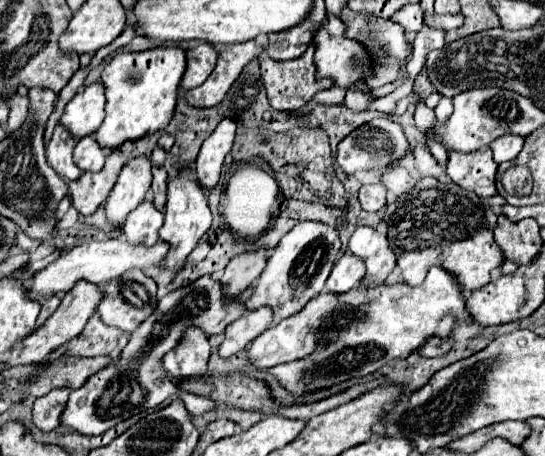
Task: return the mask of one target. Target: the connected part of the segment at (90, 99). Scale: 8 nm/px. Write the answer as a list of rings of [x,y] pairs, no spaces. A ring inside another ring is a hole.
[[[90,84],[66,104],[60,124],[74,138],[88,136],[98,130],[98,124],[102,124],[104,104],[106,104],[106,98],[102,92],[102,84]]]

